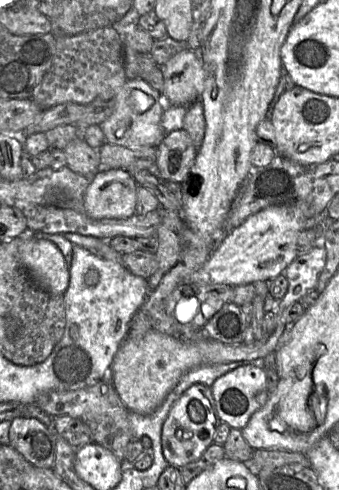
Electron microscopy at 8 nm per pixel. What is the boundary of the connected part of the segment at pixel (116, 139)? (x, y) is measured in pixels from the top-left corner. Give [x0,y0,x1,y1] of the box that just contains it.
[100,77,165,147]

